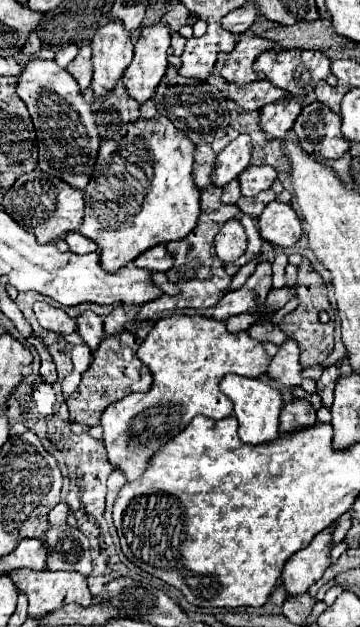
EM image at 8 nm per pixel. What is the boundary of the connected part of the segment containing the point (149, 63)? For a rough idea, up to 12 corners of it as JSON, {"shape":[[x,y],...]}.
{"shape":[[145,27],[123,85],[139,105],[165,75],[169,27]]}

